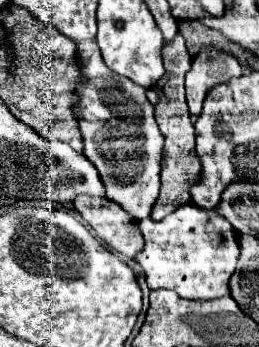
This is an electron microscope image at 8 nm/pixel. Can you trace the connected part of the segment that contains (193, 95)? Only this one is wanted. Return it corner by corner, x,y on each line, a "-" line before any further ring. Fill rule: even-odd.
203,47
201,53
193,59
193,67
185,77
187,105
189,105
189,113
193,121
199,117
203,99
215,85
221,85
233,77
243,75
243,69
233,55
227,55
225,59
217,59
217,55
225,55
225,53
215,47
-
201,53
209,53
213,57
205,59
201,57

